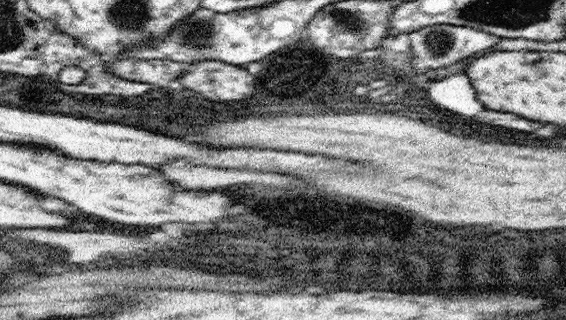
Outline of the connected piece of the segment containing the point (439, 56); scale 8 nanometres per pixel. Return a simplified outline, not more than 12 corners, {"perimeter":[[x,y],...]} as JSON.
{"perimeter":[[472,27],[410,34],[419,73],[486,53],[502,38]]}

